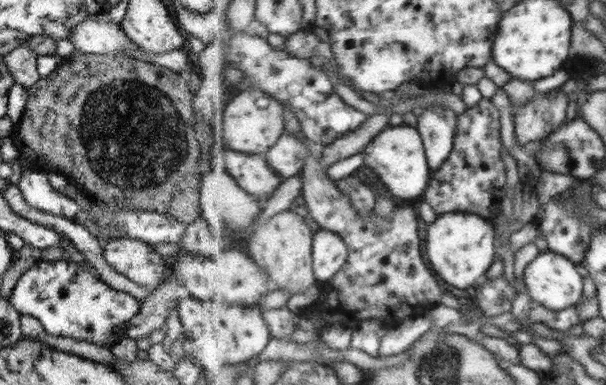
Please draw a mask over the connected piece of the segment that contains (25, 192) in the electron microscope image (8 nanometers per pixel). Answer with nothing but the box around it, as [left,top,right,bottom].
[16,170,79,221]

